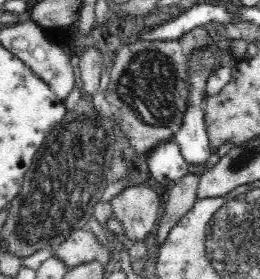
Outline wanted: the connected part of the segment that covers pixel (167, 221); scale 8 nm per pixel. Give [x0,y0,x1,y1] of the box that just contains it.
[155,174,200,245]

